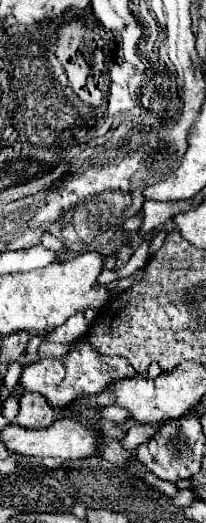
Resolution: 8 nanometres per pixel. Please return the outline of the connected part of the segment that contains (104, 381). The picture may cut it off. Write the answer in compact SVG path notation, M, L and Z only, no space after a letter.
M84 335L68 347L68 353L64 357L58 357L58 359L46 357L26 365L20 377L20 387L24 391L36 391L44 395L52 407L72 407L72 401L76 401L78 397L100 393L108 387L108 383L122 377L132 377L132 375L136 375L136 371L128 361L122 361L122 357L102 355Z

